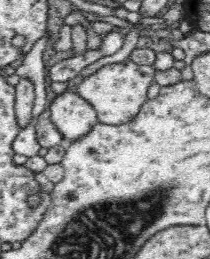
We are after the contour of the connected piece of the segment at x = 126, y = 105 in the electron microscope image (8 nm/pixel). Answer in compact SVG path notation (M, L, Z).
M129 59L125 62L102 66L94 74L84 77L78 84L78 95L86 100L97 113L102 124L124 124L130 122L140 112L147 100L150 84L155 80L155 69L150 66L138 66Z

